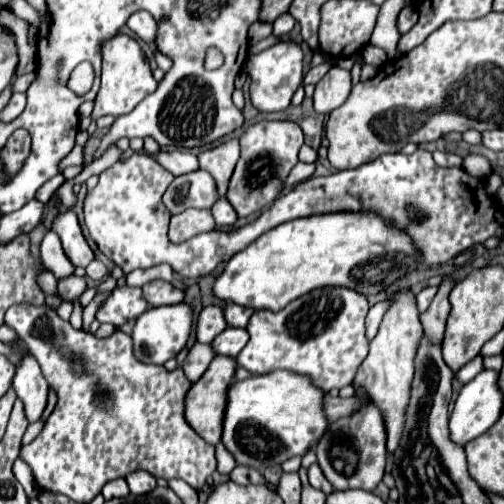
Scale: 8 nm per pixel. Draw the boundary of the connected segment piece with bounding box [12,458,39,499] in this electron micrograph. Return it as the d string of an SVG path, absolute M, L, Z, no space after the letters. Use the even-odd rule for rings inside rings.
M17 458L13 464L12 472L14 473L15 478L17 478L19 483L23 486L29 499L37 498L39 491L36 490L37 484L35 484L29 466L27 466L27 464L25 464L20 458Z

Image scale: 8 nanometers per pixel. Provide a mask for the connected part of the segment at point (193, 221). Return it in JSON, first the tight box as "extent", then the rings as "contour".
{"extent":[169,208,215,244],"contour":[[[189,208],[183,210],[181,214],[171,216],[171,226],[169,226],[169,240],[173,244],[185,242],[193,238],[195,234],[209,232],[215,228],[215,220],[211,216],[211,210],[199,210],[199,208]]]}

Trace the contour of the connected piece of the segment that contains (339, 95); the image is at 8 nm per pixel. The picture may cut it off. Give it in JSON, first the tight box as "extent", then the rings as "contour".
{"extent":[313,66,351,114],"contour":[[[333,66],[323,80],[315,86],[313,108],[317,114],[329,114],[337,106],[341,106],[351,92],[351,74]]]}

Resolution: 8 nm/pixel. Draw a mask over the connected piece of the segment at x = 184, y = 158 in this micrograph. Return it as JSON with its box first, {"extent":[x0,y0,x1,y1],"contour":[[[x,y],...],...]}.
{"extent":[137,147,199,176],"contour":[[[181,147],[170,152],[161,150],[161,152],[157,152],[157,154],[151,154],[151,152],[147,152],[145,148],[143,148],[143,150],[137,150],[137,152],[139,152],[139,154],[149,154],[149,158],[157,160],[157,164],[165,166],[165,170],[169,170],[173,176],[181,176],[181,174],[187,174],[187,172],[199,168],[197,156],[191,151]]]}

